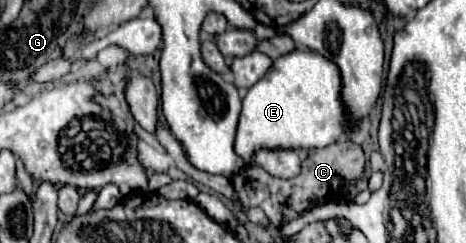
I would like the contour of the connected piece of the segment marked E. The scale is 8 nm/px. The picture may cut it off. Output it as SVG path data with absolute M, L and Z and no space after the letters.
M309 51L289 53L287 57L279 57L273 67L265 73L261 81L257 81L243 99L243 111L239 117L237 127L237 139L235 139L235 151L245 161L245 165L253 163L253 155L259 149L323 149L335 141L339 141L345 135L345 127L341 127L341 119L345 117L345 109L339 97L341 89L341 77L335 63L327 61L325 57Z

